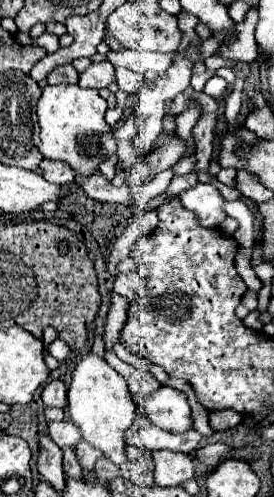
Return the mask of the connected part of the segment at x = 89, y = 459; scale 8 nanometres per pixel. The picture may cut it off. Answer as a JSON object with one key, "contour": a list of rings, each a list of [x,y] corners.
{"contour":[[[82,439],[76,445],[76,455],[78,455],[78,461],[80,461],[80,465],[84,469],[94,469],[94,463],[100,457],[100,451],[96,451],[94,447],[90,447],[90,443],[86,439]]]}

